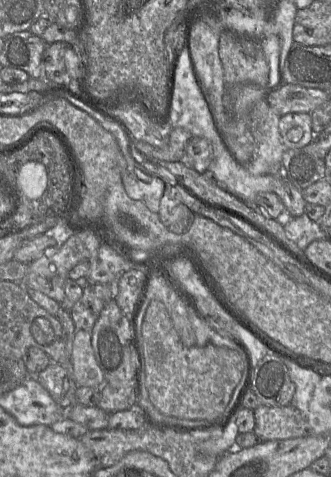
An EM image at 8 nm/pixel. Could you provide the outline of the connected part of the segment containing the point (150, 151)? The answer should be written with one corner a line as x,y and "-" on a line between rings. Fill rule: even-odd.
173,127
165,147
156,147
145,141
132,141
135,147
152,159
163,161
184,160
185,148
193,135
185,128

